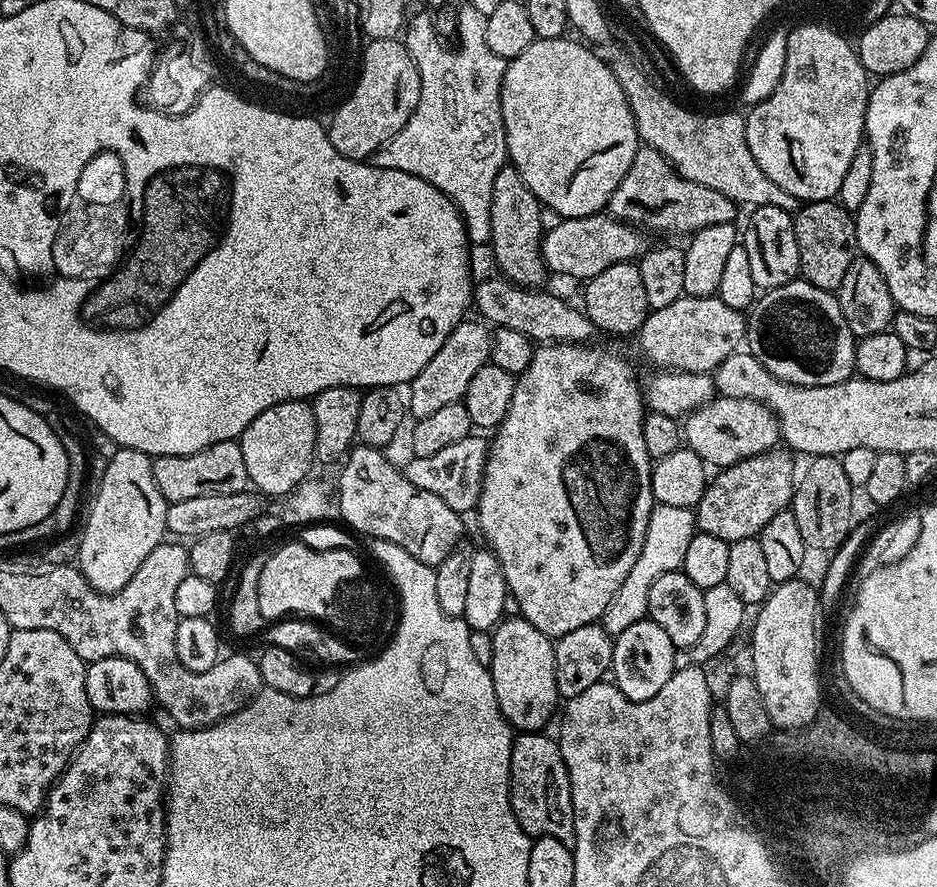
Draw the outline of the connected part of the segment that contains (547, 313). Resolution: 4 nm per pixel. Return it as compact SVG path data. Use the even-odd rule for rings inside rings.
M495 278L475 285L474 308L481 312L489 325L496 328L509 328L526 334L534 342L554 344L582 344L593 339L594 329L590 318L579 307L567 304L560 296L551 296L545 290L521 288L511 280ZM488 320L489 321L488 321ZM492 323L492 324L491 324Z

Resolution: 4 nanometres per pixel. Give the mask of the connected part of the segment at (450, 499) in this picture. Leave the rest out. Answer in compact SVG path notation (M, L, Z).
M469 434L466 438L460 439L458 442L450 443L443 450L438 450L435 454L429 456L415 456L409 459L409 463L403 465L402 471L408 481L420 490L429 490L430 494L435 494L438 498L442 498L446 502L446 506L450 506L455 512L461 514L471 513L480 500L481 482L484 480L484 466L488 460L489 441L476 436L480 434Z

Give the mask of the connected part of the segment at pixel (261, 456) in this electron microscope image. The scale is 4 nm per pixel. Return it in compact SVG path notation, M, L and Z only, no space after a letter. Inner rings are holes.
M287 400L278 406L270 406L246 426L238 441L242 458L246 462L249 485L257 493L287 497L298 485L309 479L316 458L316 431L311 403Z

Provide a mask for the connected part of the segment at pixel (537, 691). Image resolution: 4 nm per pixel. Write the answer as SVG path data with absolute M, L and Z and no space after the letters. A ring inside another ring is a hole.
M509 615L500 621L491 631L492 641L494 642L494 658L492 659L491 673L494 682L494 694L498 694L498 706L502 714L512 725L513 729L521 733L540 732L548 724L548 719L552 715L557 715L558 704L561 699L558 694L558 682L554 678L554 650L555 643L538 626L534 626L523 616Z

